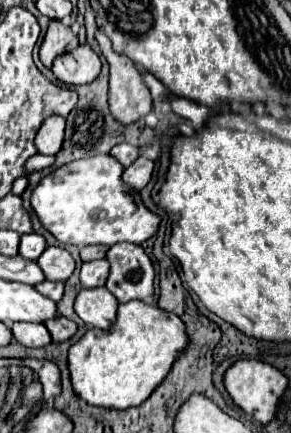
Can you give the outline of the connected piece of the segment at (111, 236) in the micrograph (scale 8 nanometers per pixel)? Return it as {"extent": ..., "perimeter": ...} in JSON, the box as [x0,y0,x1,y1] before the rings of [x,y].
{"extent":[31,154,159,246],"perimeter":[[[99,154],[91,158],[83,158],[79,162],[69,162],[67,166],[61,166],[47,174],[31,192],[31,206],[43,224],[45,230],[49,230],[61,244],[75,244],[75,246],[87,246],[87,244],[107,244],[113,246],[117,242],[131,242],[141,244],[147,238],[151,238],[159,228],[159,216],[149,212],[141,202],[137,206],[133,192],[121,182],[123,166],[109,154]]]}

